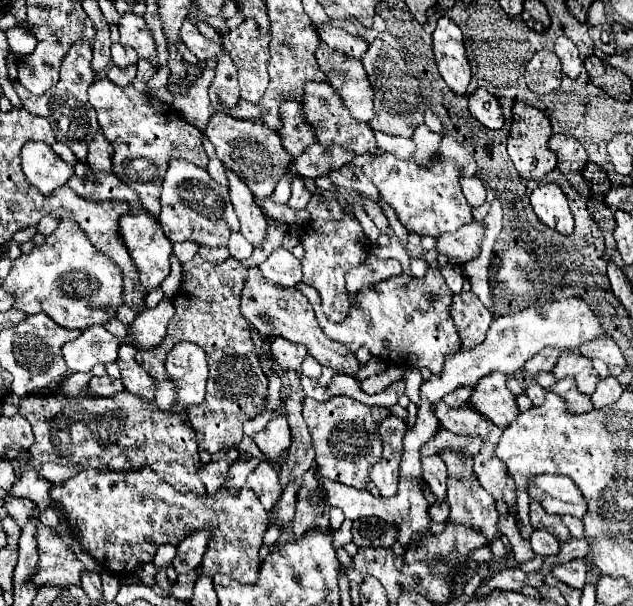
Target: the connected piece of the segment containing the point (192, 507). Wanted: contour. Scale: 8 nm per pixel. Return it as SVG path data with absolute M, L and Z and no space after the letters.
M141 468L137 472L101 472L101 470L85 470L69 478L65 484L53 484L51 498L63 506L67 514L67 522L73 534L83 542L83 548L97 560L105 570L125 576L137 572L137 568L145 562L151 562L157 548L161 544L177 546L187 534L197 530L213 530L206 552L201 563L202 573L213 577L215 574L227 574L237 582L251 584L257 582L259 572L259 548L263 544L263 534L269 526L269 516L261 506L259 498L251 486L243 484L239 494L231 494L227 486L221 486L217 494L179 494L167 482L163 482L153 470Z

